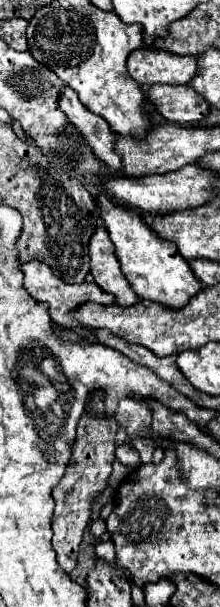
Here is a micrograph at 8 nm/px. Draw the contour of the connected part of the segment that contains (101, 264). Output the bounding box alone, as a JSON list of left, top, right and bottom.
[89,224,139,306]

